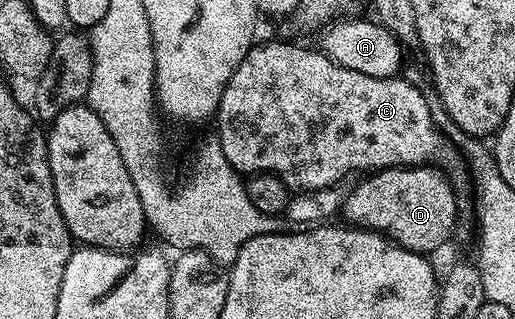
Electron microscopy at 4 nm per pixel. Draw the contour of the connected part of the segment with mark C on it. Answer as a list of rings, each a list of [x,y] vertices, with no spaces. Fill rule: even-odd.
[[[270,42],[267,46],[251,45],[245,51],[240,64],[234,67],[232,80],[226,82],[224,96],[218,98],[218,131],[216,137],[222,146],[224,156],[228,164],[243,176],[270,173],[276,175],[280,181],[287,186],[290,192],[305,192],[308,190],[319,190],[329,186],[338,186],[341,178],[354,174],[357,170],[362,172],[373,172],[386,170],[390,166],[424,166],[437,163],[437,158],[442,154],[442,134],[434,123],[434,114],[426,103],[426,98],[410,82],[405,82],[402,76],[392,78],[377,78],[376,76],[364,76],[364,72],[352,72],[352,68],[344,68],[336,64],[331,58],[322,53],[321,49],[308,50],[304,46],[293,46],[290,42]]]

